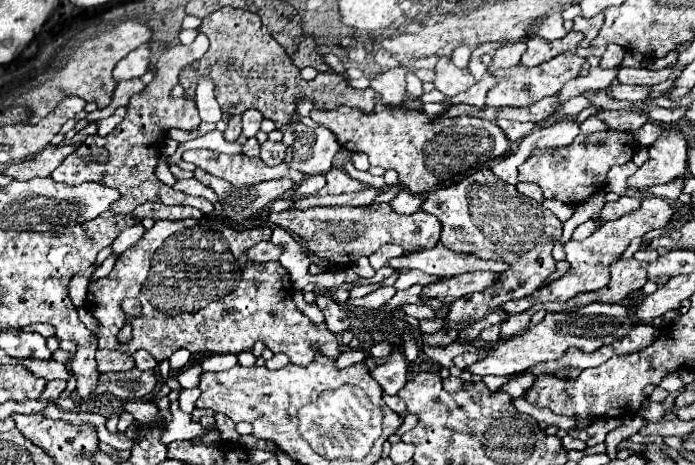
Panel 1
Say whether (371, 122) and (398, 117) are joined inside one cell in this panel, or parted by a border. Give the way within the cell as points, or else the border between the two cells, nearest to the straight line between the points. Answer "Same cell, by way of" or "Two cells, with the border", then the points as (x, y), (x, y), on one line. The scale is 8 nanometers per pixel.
Same cell, by way of (399, 119)

